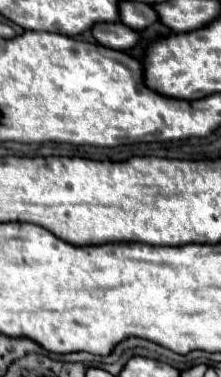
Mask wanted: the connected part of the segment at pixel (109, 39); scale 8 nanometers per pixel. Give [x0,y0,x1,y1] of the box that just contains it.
[93,21,141,51]

